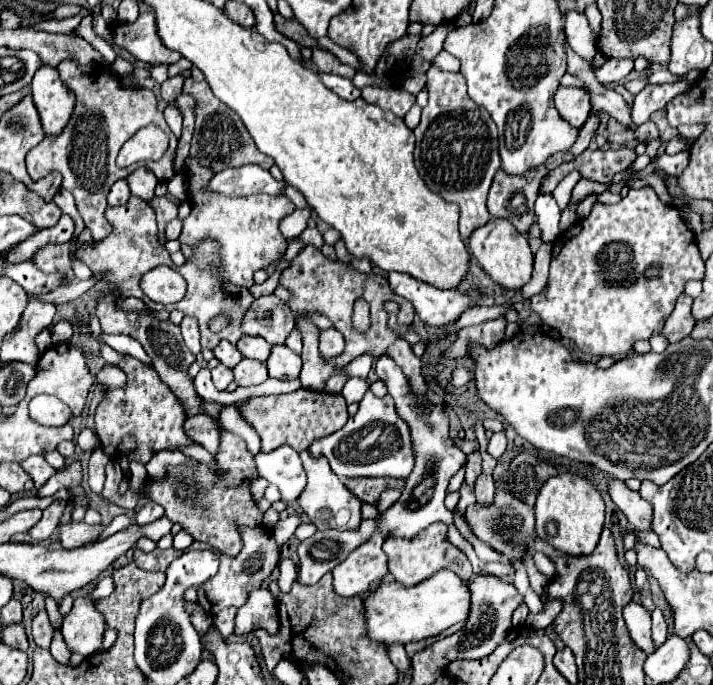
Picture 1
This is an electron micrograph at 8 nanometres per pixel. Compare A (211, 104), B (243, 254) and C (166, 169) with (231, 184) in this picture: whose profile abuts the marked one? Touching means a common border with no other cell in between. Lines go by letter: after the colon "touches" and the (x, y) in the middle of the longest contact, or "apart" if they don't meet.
A: touches (243, 165)
B: touches (236, 195)
C: apart

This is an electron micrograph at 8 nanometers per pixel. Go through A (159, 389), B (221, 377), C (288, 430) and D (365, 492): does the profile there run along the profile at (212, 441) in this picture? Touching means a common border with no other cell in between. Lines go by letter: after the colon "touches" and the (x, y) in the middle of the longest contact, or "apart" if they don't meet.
A: touches (186, 435)
B: apart
C: apart
D: apart

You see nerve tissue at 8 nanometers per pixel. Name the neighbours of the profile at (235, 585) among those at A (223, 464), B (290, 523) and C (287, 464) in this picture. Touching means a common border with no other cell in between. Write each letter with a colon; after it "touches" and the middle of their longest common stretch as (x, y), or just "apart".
A: touches (235, 555)
B: touches (275, 538)
C: apart

